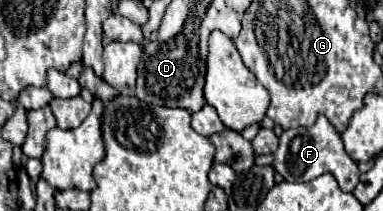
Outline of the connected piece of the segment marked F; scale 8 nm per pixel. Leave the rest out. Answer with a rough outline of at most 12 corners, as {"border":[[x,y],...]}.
{"border":[[325,115],[279,137],[285,181],[331,173],[345,193],[361,175]]}

